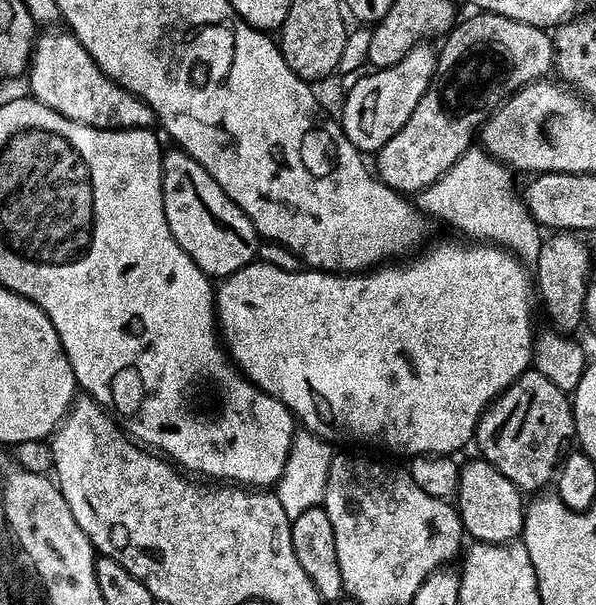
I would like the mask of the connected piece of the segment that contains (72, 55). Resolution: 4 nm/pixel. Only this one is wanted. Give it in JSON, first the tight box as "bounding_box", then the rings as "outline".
{"bounding_box":[28,29,155,131],"outline":[[[58,29],[43,30],[46,32],[43,35],[41,32],[35,38],[34,52],[30,54],[28,80],[30,79],[29,94],[33,99],[48,105],[48,109],[56,109],[56,113],[68,117],[68,121],[76,121],[80,125],[88,125],[89,127],[104,129],[105,131],[125,131],[127,127],[150,129],[155,126],[154,111],[139,95],[132,94],[132,92],[124,89],[116,81],[112,81],[112,77],[105,75],[100,69],[100,65],[96,65],[96,61],[92,61],[88,49],[84,49],[84,45],[80,45],[78,38],[70,34],[69,30],[54,30]]]}

